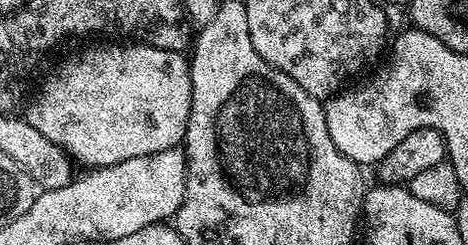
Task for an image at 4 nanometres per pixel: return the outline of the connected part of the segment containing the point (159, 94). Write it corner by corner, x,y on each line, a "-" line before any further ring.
121,44
125,46
97,46
94,50
89,50
86,54
81,54
78,58
73,58
49,83
45,86
41,98
37,98
33,103
28,103
29,111
23,114
26,122
31,124
38,132
43,132
47,140
51,140
56,146
61,147
74,163
82,162
85,168
96,168
98,166
110,166
119,164
123,160
131,160
135,156
147,156
155,152
171,150
182,145
185,129
189,123
189,113
191,112
191,76
189,75
189,64
184,53
175,50
160,50
154,46
144,44

